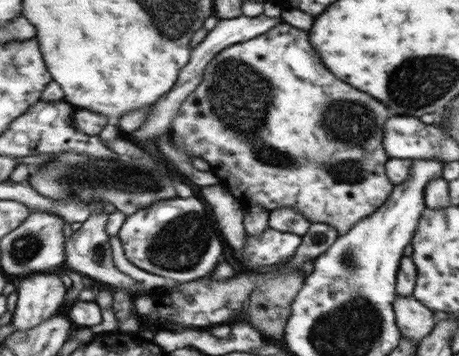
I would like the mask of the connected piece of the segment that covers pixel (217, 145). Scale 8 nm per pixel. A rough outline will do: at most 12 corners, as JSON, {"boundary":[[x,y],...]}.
{"boundary":[[284,22],[220,51],[171,140],[246,207],[384,205],[378,99]]}

